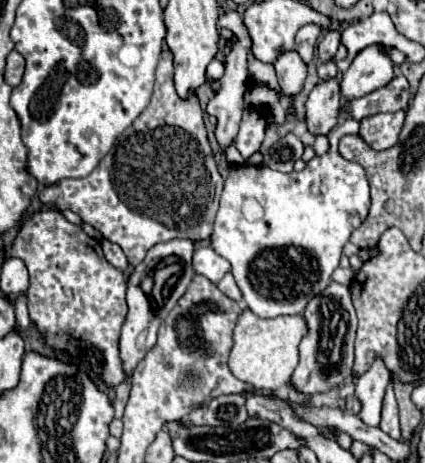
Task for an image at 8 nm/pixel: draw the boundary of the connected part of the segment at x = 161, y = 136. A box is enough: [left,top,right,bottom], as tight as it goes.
[39,50,223,266]

